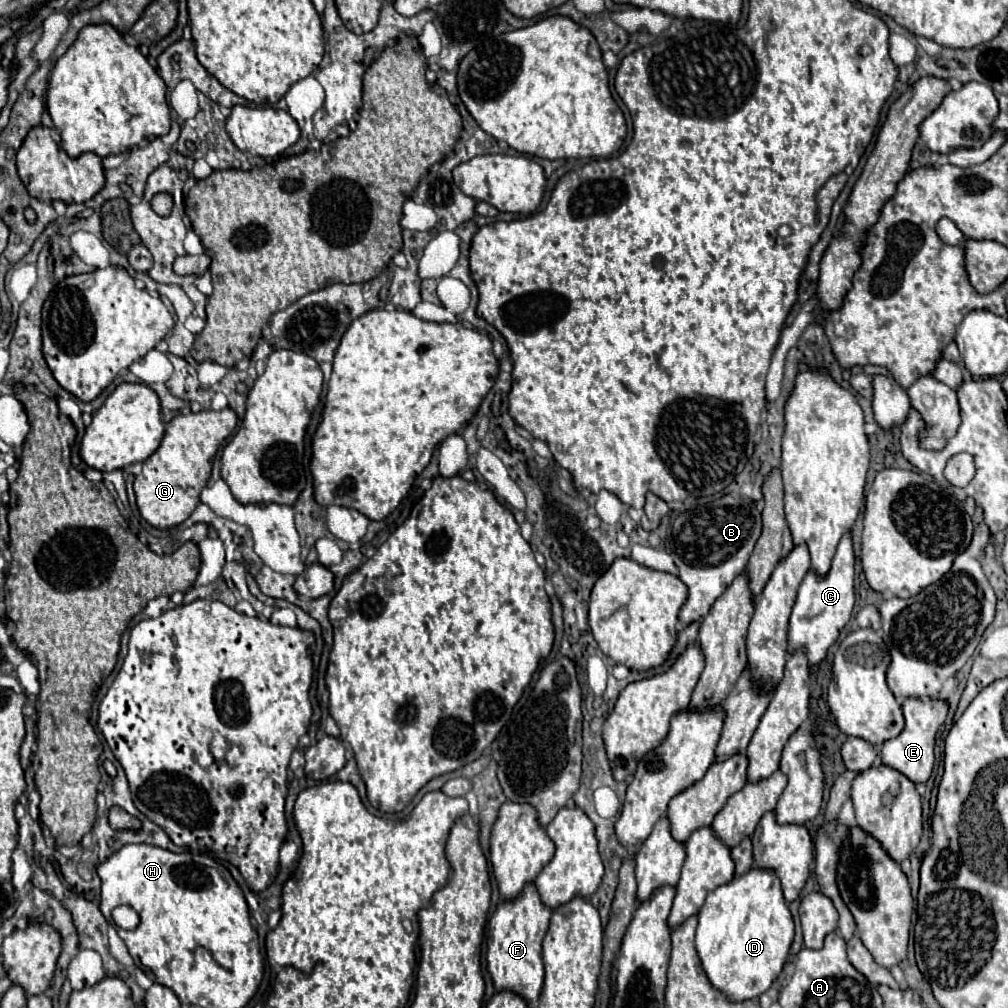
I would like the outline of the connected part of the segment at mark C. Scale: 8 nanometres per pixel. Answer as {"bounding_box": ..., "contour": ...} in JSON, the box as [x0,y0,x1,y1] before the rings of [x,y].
{"bounding_box":[790,534,854,668],"contour":[[[844,534],[836,554],[832,558],[832,566],[828,574],[816,574],[808,570],[804,576],[798,596],[790,614],[790,648],[792,654],[796,648],[806,648],[806,656],[810,666],[814,668],[828,652],[828,648],[838,640],[838,632],[848,624],[854,608],[854,548],[852,548],[852,534]]]}

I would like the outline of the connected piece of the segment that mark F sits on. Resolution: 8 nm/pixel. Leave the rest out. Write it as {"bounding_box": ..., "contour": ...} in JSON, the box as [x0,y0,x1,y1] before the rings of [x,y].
{"bounding_box":[486,882,552,1004],"contour":[[[534,882],[526,884],[516,898],[498,904],[494,916],[488,922],[488,940],[486,940],[488,946],[486,960],[496,990],[518,992],[532,1004],[538,1000],[544,982],[542,940],[546,936],[550,916],[552,910],[540,900]]]}

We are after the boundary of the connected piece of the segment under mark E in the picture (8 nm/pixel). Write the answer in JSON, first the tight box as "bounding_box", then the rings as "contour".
{"bounding_box":[882,698,948,782],"contour":[[[906,698],[902,702],[906,726],[904,730],[892,738],[886,740],[882,746],[882,762],[886,766],[896,768],[904,776],[908,776],[912,782],[926,782],[932,774],[934,766],[934,738],[938,728],[944,724],[946,714],[948,714],[948,702],[938,700],[938,698]]]}

